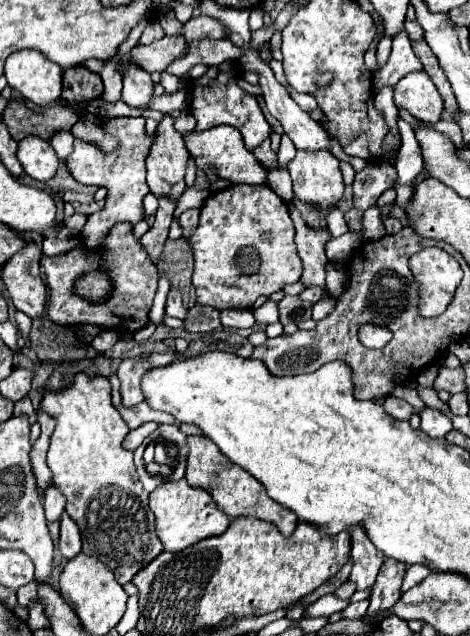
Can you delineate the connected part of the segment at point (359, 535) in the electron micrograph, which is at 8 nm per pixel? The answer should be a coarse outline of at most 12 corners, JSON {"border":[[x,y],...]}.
{"border":[[363,528],[351,530],[355,564],[349,580],[357,590],[373,586],[383,564]]}

